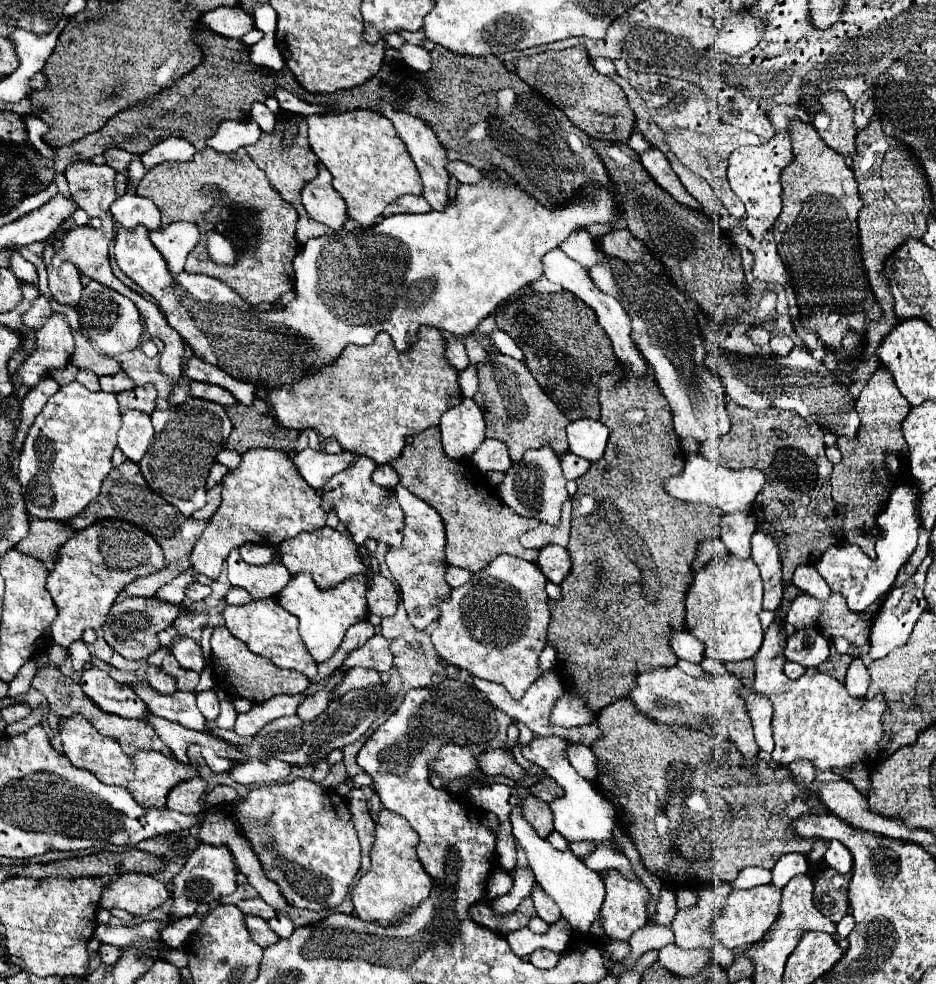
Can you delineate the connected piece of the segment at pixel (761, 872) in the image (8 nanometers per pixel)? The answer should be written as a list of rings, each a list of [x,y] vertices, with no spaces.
[[[744,868],[738,878],[730,884],[732,888],[754,888],[754,886],[762,886],[762,884],[770,884],[770,870],[764,868]]]

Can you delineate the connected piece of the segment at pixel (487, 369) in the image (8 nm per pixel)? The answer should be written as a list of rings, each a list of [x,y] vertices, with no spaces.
[[[492,352],[490,362],[478,364],[476,368],[480,386],[474,394],[474,402],[480,406],[484,414],[486,436],[502,440],[508,446],[512,462],[522,460],[526,450],[540,448],[542,444],[550,444],[550,448],[554,448],[558,456],[568,452],[566,424],[570,424],[570,420],[546,396],[546,392],[534,380],[524,362],[518,362],[512,356]]]

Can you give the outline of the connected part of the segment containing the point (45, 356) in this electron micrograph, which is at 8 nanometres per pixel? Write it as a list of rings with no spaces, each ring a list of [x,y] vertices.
[[[54,312],[50,320],[36,330],[36,348],[26,360],[16,368],[12,376],[18,378],[22,386],[32,390],[40,380],[50,376],[54,370],[64,368],[74,354],[74,336],[68,318]]]

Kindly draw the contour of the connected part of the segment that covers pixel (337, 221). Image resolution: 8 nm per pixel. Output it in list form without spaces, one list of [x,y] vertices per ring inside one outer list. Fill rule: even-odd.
[[[318,162],[318,178],[302,190],[302,204],[310,218],[338,230],[348,220],[348,212],[342,196],[332,188],[330,180],[332,176],[328,168]]]

